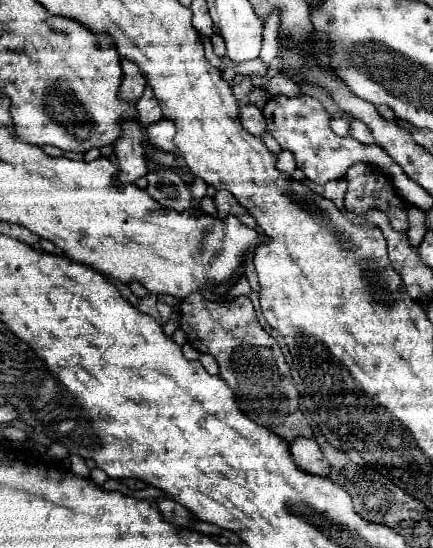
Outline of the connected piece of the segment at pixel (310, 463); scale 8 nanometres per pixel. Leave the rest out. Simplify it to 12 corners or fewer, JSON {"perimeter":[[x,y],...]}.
{"perimeter":[[313,438],[289,444],[297,466],[309,474],[327,476],[331,464]]}

